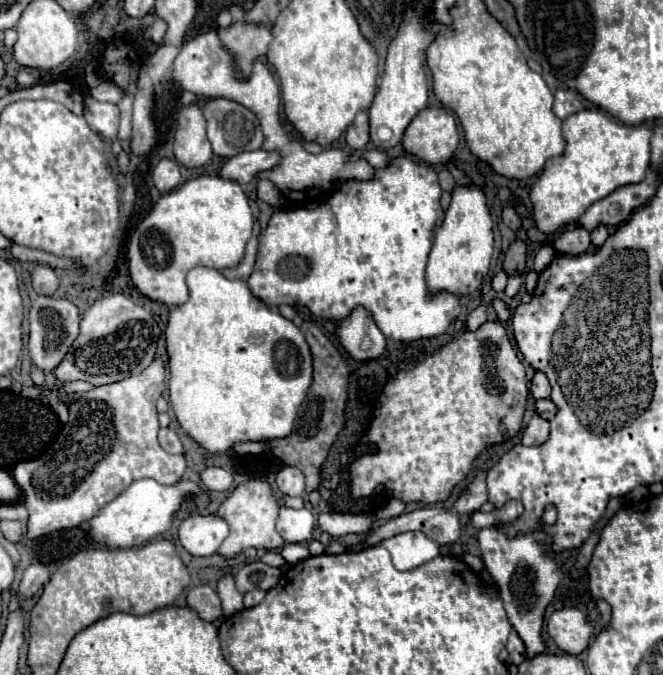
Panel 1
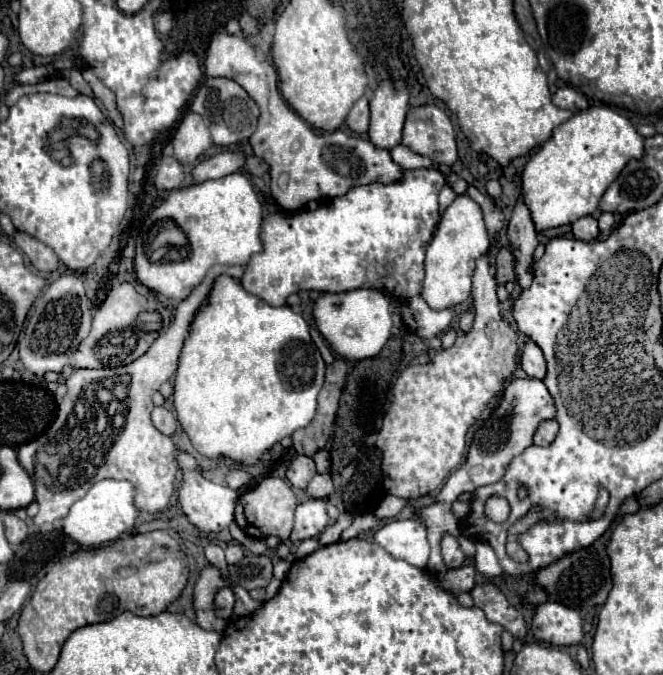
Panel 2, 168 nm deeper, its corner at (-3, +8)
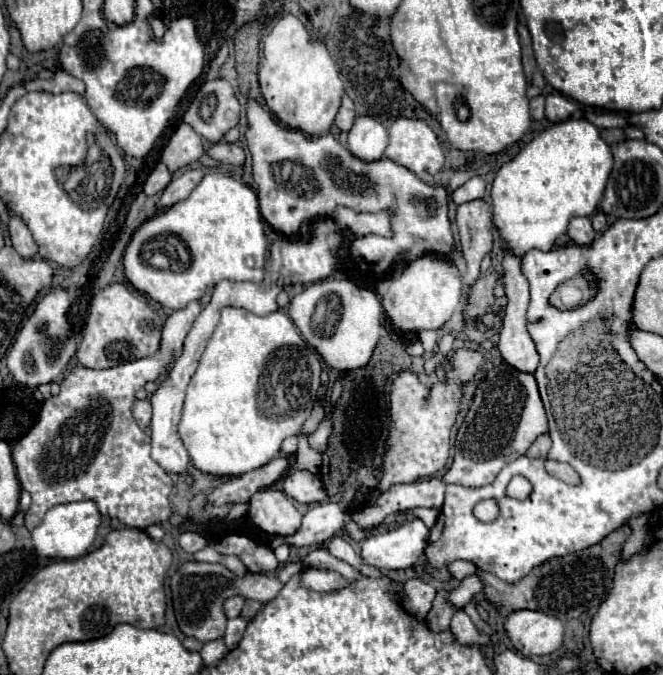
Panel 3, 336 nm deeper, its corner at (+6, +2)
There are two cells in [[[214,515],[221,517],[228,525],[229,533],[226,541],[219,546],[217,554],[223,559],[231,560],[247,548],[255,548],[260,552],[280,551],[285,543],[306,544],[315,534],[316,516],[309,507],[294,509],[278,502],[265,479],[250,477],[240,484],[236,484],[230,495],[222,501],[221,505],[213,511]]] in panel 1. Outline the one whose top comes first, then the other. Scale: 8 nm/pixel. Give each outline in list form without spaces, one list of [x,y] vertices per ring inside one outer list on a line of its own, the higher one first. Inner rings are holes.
[[[251,476],[249,480],[236,484],[231,494],[213,511],[213,514],[221,517],[229,528],[228,537],[219,546],[217,554],[223,559],[231,560],[237,557],[239,553],[244,553],[247,548],[254,547],[260,552],[280,551],[286,543],[275,529],[275,522],[281,505],[281,502],[278,502],[272,492],[272,487],[265,479],[256,479]]]
[[[284,505],[279,507],[275,529],[286,543],[308,543],[315,535],[311,535],[313,527],[316,531],[316,516],[309,506],[302,509],[294,509]]]

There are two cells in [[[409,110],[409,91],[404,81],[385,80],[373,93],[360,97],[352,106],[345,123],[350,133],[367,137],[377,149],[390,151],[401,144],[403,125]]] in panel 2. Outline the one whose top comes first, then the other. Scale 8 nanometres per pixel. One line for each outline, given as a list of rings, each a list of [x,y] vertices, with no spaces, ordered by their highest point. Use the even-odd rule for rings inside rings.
[[[385,80],[370,93],[370,123],[366,137],[374,147],[390,151],[401,144],[408,110],[409,91],[404,81]]]
[[[368,95],[360,97],[358,101],[352,106],[352,110],[348,113],[347,119],[345,119],[350,133],[366,137],[370,123],[370,111],[369,111],[369,97]]]

